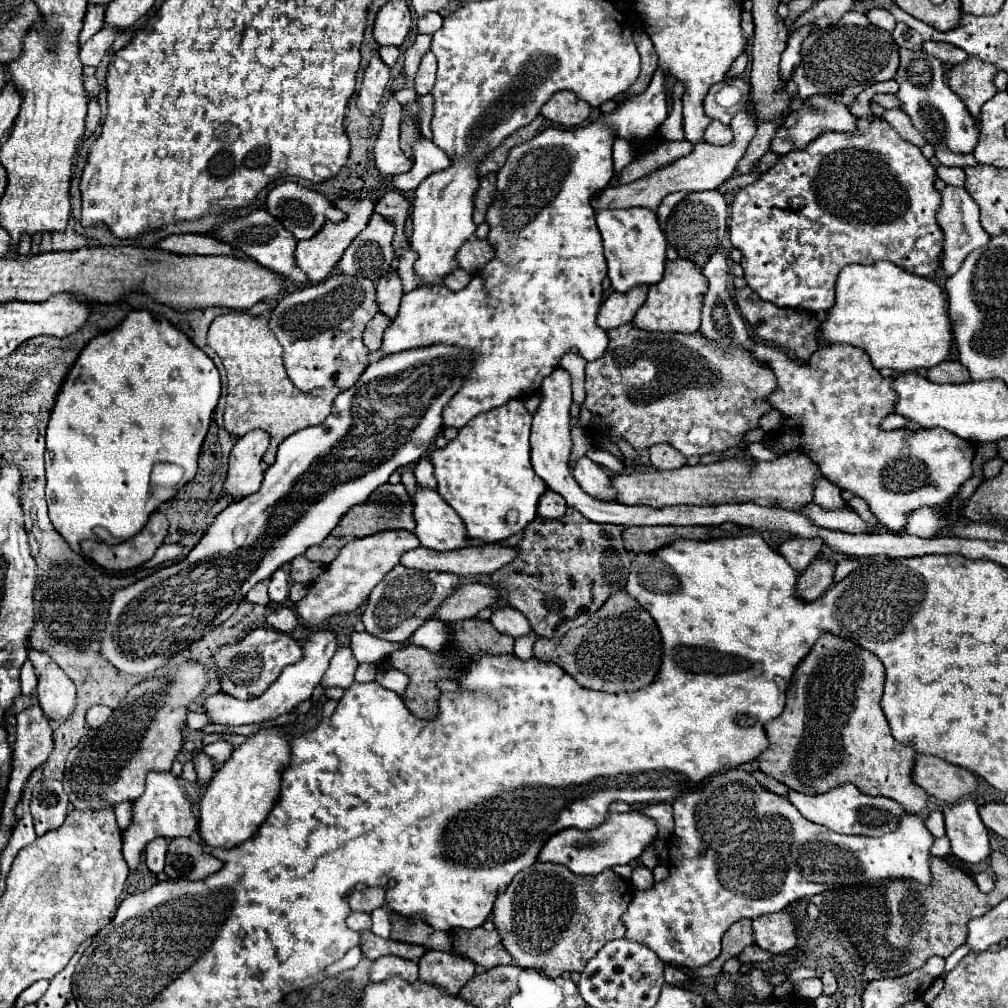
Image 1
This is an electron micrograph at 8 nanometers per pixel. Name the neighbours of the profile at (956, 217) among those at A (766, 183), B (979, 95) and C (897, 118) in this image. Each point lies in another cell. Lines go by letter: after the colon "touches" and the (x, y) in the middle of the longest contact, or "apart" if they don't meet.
A: touches (941, 229)
B: apart
C: apart

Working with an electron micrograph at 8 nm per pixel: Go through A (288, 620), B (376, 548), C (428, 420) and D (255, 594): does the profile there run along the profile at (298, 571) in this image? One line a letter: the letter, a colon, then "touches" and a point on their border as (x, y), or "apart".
A: apart
B: touches (317, 577)
C: touches (296, 557)
D: apart

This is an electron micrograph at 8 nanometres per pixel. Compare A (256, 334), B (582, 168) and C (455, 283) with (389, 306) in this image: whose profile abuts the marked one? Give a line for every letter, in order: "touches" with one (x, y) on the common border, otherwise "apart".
A: apart
B: touches (399, 307)
C: apart

